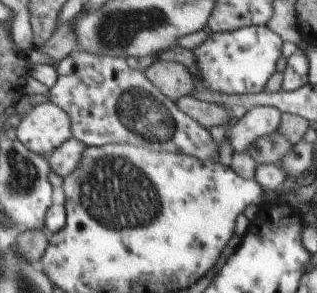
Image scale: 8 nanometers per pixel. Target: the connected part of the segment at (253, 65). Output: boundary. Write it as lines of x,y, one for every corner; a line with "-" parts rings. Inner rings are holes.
252,25
225,33
212,33
204,44
193,49
201,78
195,78
198,89
210,88
226,94
260,93
266,81
276,73
276,61
282,56
280,35
266,25

